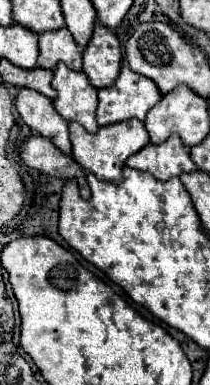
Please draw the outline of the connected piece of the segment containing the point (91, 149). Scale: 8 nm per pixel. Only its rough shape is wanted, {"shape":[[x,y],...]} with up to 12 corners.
{"shape":[[140,119],[88,133],[70,121],[74,161],[120,181],[126,159],[150,143]]}

